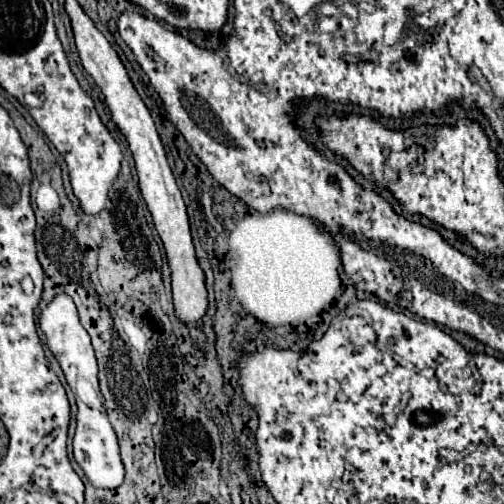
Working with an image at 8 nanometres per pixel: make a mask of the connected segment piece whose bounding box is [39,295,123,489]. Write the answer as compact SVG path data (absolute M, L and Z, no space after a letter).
M57 295L43 311L39 319L41 331L47 335L47 345L55 359L59 361L69 387L73 389L77 401L77 429L73 437L73 455L75 461L85 471L89 483L101 489L115 489L123 483L123 461L119 453L119 443L115 429L107 419L107 411L103 407L103 395L97 379L97 359L91 347L91 337L79 321L77 309L67 295Z

